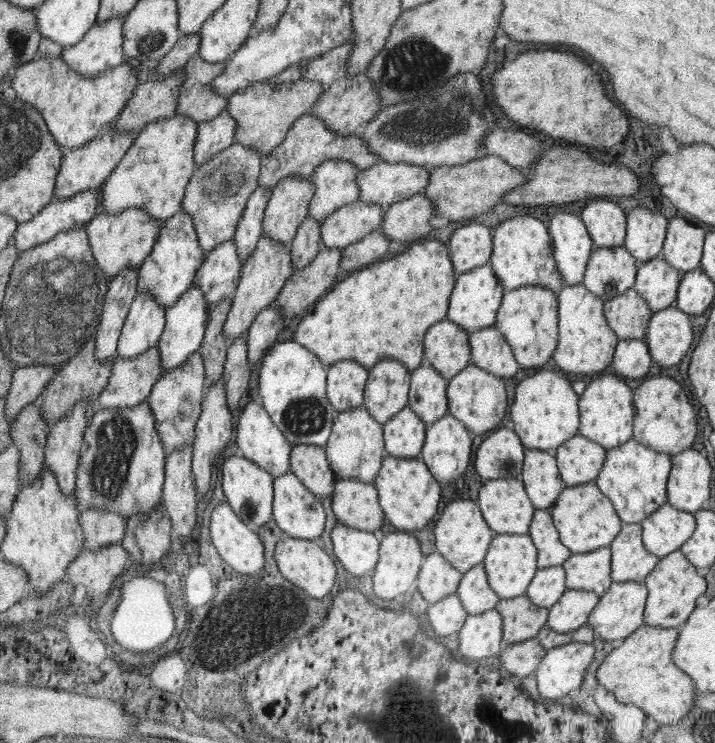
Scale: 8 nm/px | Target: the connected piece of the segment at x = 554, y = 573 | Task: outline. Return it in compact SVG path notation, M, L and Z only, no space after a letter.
M562 566L543 568L533 579L534 584L529 584L530 592L526 592L526 595L534 605L549 609L561 600L566 590Z

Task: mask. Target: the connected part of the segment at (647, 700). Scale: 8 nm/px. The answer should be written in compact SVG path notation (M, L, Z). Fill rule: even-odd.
M642 625L620 647L606 656L597 669L597 682L613 692L620 704L633 704L652 716L658 724L678 724L694 708L694 681L672 660L679 628Z

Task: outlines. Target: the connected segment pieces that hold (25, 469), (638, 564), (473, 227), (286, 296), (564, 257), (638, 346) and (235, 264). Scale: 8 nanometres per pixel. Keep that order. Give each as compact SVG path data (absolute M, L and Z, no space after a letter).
M30 404L11 423L12 445L21 450L19 479L22 487L31 483L45 466L45 447L50 426L41 417L40 408Z
M626 523L609 547L612 549L612 577L618 583L644 582L660 559L645 549L641 523Z
M482 221L463 225L450 236L450 256L458 275L486 265L493 254L490 227L482 226Z
M322 247L308 266L294 272L274 302L285 314L286 322L308 310L310 304L318 303L320 296L329 294L338 276L340 261L342 251L339 248Z
M562 208L558 210L560 212L550 217L549 235L552 237L553 256L557 258L558 273L562 274L565 287L570 287L585 279L586 268L595 246L581 217L565 212Z
M622 339L617 344L614 364L611 364L611 368L614 372L618 372L618 376L626 376L626 378L636 380L636 378L646 376L652 364L654 362L644 340Z
M232 238L217 244L205 255L205 261L194 276L192 287L200 288L205 296L206 306L232 299L241 279L243 262Z

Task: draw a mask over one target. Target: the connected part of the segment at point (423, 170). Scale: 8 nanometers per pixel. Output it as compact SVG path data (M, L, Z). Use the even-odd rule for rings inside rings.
M379 161L359 171L359 199L367 203L390 206L413 194L422 193L429 186L431 173L430 168L422 165Z

